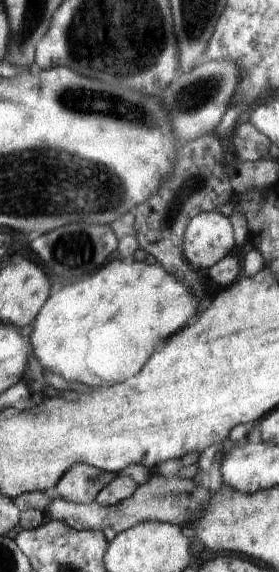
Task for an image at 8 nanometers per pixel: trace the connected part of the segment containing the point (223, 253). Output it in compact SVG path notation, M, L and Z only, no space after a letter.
M226 211L199 213L185 229L186 260L200 273L238 253L238 225Z

